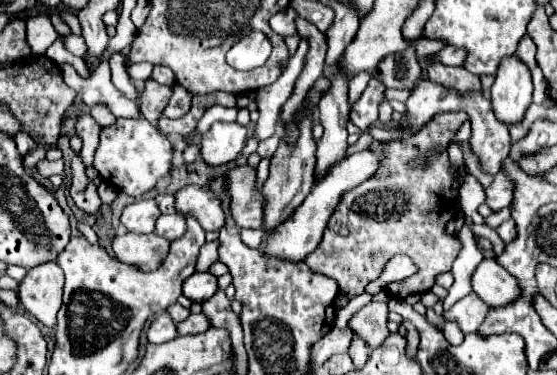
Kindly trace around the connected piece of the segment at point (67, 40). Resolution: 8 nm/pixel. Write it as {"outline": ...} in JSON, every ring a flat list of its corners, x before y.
{"outline":[[63,36,63,44,75,56,85,56,87,54,87,46,85,46,85,40,81,36]]}

